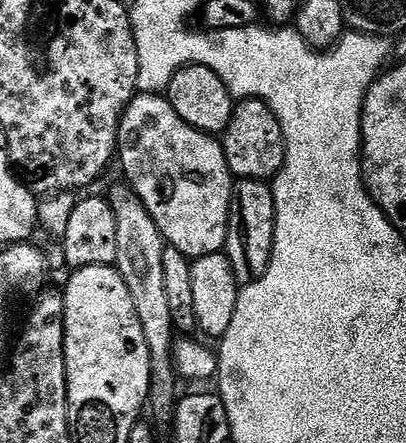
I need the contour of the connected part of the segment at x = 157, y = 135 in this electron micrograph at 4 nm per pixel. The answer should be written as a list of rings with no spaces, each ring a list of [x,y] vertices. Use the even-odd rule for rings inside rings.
[[[139,93],[132,99],[131,104],[123,111],[123,119],[119,122],[119,145],[117,148],[118,162],[123,162],[123,171],[127,174],[126,182],[137,193],[137,197],[145,205],[145,209],[149,209],[149,217],[153,217],[153,221],[157,221],[157,229],[161,229],[163,234],[163,242],[168,247],[179,250],[184,257],[190,261],[200,259],[201,257],[209,257],[210,255],[220,254],[227,246],[227,226],[229,225],[229,217],[231,216],[231,192],[233,190],[233,176],[229,165],[225,161],[225,153],[223,152],[223,144],[216,136],[206,135],[204,131],[193,129],[193,125],[189,125],[185,121],[181,121],[181,117],[177,117],[177,109],[173,109],[173,105],[166,97],[159,93]]]

